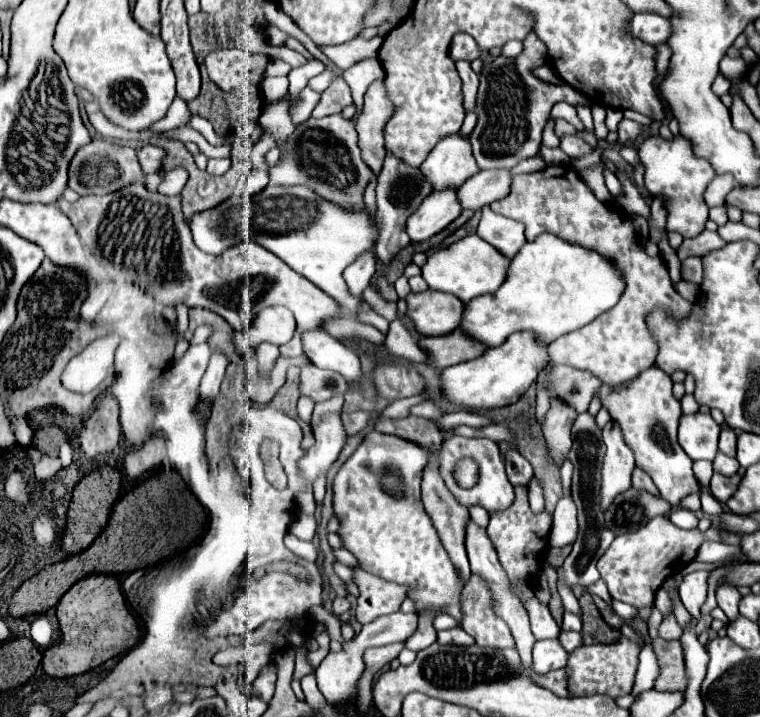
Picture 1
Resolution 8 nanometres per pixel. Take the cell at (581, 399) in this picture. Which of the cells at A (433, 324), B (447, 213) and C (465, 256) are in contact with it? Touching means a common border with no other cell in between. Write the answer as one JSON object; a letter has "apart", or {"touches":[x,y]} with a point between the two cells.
{"A":"apart","B":"apart","C":"apart"}

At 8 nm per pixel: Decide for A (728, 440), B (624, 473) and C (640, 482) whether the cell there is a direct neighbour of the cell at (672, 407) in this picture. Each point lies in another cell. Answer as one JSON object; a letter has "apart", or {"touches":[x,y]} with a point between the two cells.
{"A":"apart","B":{"touches":[624,442]},"C":{"touches":[651,479]}}

